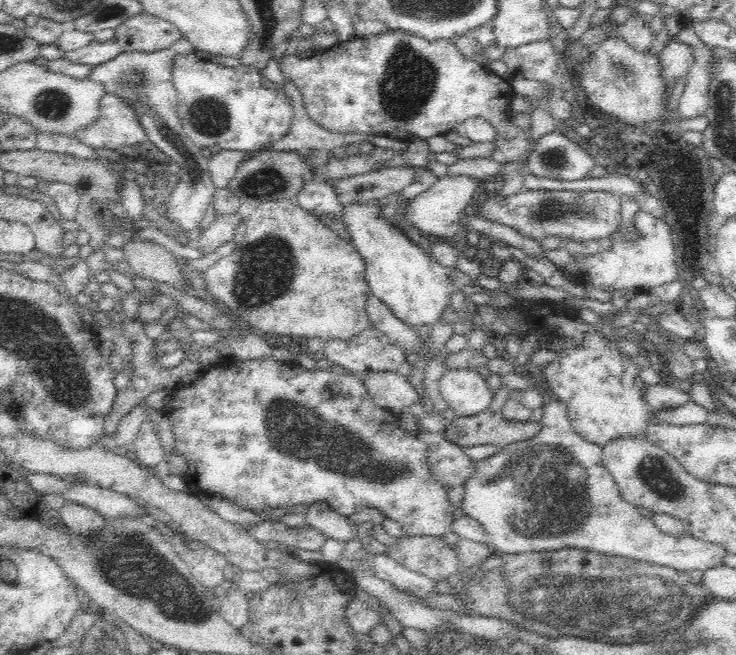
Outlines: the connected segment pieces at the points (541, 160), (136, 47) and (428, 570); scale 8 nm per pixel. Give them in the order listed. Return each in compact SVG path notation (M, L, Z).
M555 130L540 138L527 159L530 174L572 182L589 177L597 162L570 140L568 131Z
M144 12L131 16L113 29L114 40L123 52L157 51L172 46L182 38L174 25Z
M403 535L397 543L388 545L386 554L434 582L448 580L457 572L458 557L441 537Z

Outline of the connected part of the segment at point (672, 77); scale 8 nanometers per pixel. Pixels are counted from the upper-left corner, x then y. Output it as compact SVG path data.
M671 39L659 53L660 71L668 89L686 76L694 62L692 47L678 39Z

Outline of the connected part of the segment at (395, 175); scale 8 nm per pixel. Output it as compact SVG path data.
M389 168L344 178L336 184L336 197L342 206L350 203L379 201L390 194L400 193L415 182L415 168Z

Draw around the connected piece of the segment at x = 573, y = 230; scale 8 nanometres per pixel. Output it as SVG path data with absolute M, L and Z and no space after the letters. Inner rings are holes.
M528 190L515 196L504 198L482 198L473 209L478 216L496 220L518 230L522 236L532 238L539 243L547 236L559 236L572 240L610 239L621 224L622 196L610 192L570 190Z

